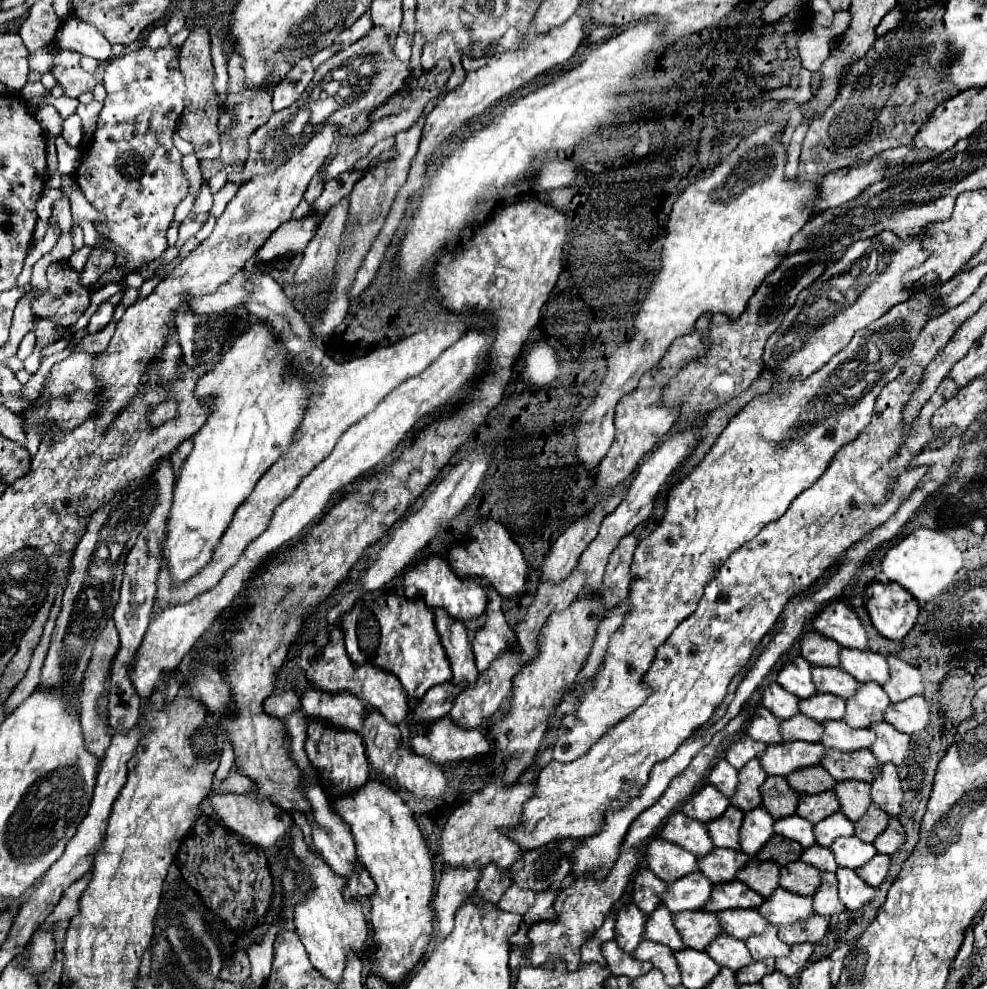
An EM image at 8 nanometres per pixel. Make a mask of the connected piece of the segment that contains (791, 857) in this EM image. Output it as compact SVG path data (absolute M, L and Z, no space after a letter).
M773 835L769 839L769 843L765 843L765 847L761 847L761 851L755 855L759 861L773 861L777 865L787 865L793 863L801 857L803 847L797 841L785 839L781 835Z

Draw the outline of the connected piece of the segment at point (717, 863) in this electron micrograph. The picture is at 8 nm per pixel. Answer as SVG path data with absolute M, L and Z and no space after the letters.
M713 849L709 855L701 857L701 873L709 877L713 885L735 881L737 873L749 863L751 859L741 851L729 851L729 849Z

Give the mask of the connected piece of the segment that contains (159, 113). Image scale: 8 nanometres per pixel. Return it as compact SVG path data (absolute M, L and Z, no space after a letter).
M167 45L167 47L163 47L163 49L145 49L145 47L141 47L141 49L131 51L131 53L123 55L123 57L119 57L119 59L109 61L109 65L107 65L107 69L105 69L105 75L103 75L103 85L105 85L105 89L107 89L105 107L103 107L103 111L99 113L99 123L97 123L95 137L93 137L91 145L87 147L87 151L83 153L81 163L79 163L77 171L75 171L75 183L77 183L77 187L79 187L81 193L103 213L103 219L105 219L105 223L107 223L107 225L105 225L105 231L99 231L101 237L109 239L109 241L103 241L103 247L113 249L113 251L117 253L117 261L119 261L119 263L125 263L129 271L135 271L137 267L141 267L143 261L153 261L153 259L157 259L157 257L161 257L161 255L165 253L165 249L169 247L169 245L167 245L167 239L165 239L165 231L167 231L167 227L169 227L169 223L171 223L171 219L173 219L175 207L177 207L179 201L185 197L187 187L189 187L187 177L185 177L185 173L183 173L183 167L181 167L183 155L181 155L181 153L175 149L175 145L173 145L173 135L175 135L175 131L177 131L177 127L179 127L179 119L183 117L183 111L185 111L185 79L183 79L181 71L179 71L179 59L177 59L177 57L179 57L179 49Z

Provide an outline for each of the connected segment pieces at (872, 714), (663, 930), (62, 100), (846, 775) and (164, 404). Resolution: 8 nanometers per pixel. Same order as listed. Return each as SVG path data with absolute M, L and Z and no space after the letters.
M863 683L857 689L857 697L847 701L845 723L849 723L849 727L871 727L871 723L883 721L883 713L889 705L891 701L881 685Z
M665 905L657 907L657 911L653 911L653 915L649 915L647 927L645 927L645 939L665 943L673 951L685 949L685 945L681 941L681 935L673 925L673 913Z
M62 95L58 98L51 96L47 97L47 99L41 103L40 107L45 105L53 106L58 111L60 116L62 116L63 119L66 119L69 117L69 115L75 113L79 105L79 101L77 99L72 99L66 95Z
M833 751L825 755L825 763L821 763L835 781L865 781L873 783L879 775L879 763L871 755L871 751Z
M175 399L161 401L159 405L151 407L151 411L149 411L149 425L157 427L157 425L163 425L163 423L175 419L175 417L177 417L177 401Z

